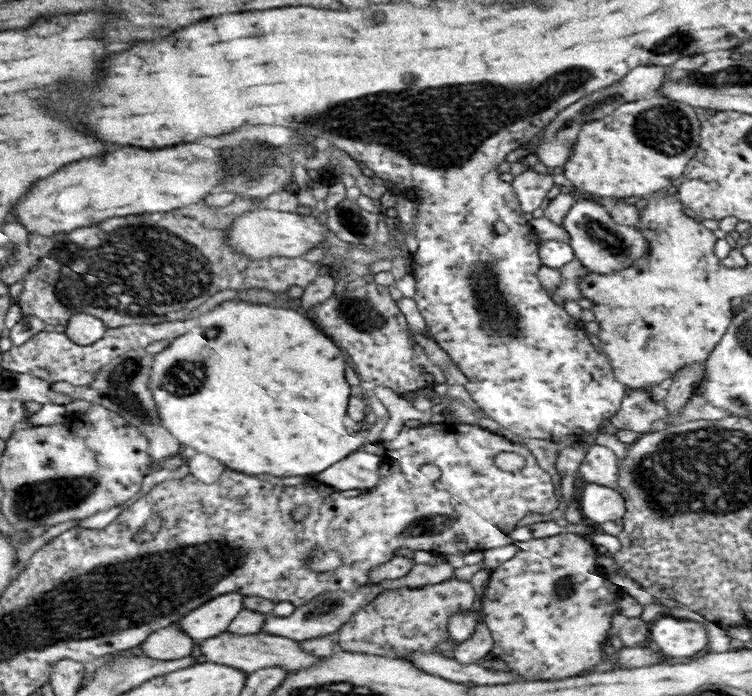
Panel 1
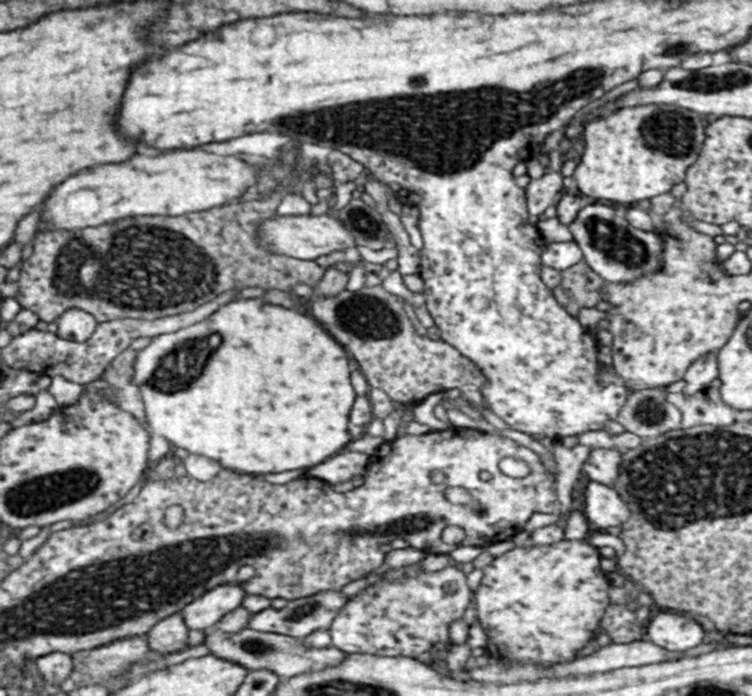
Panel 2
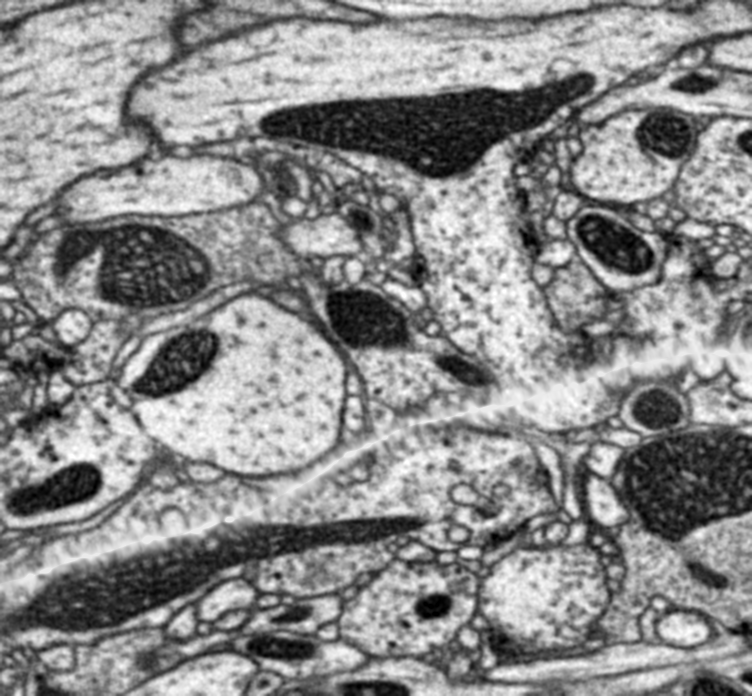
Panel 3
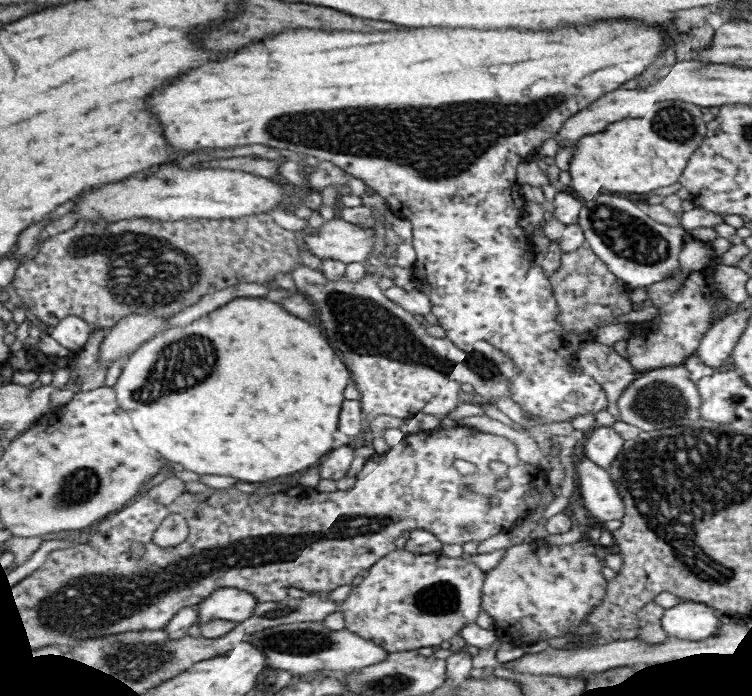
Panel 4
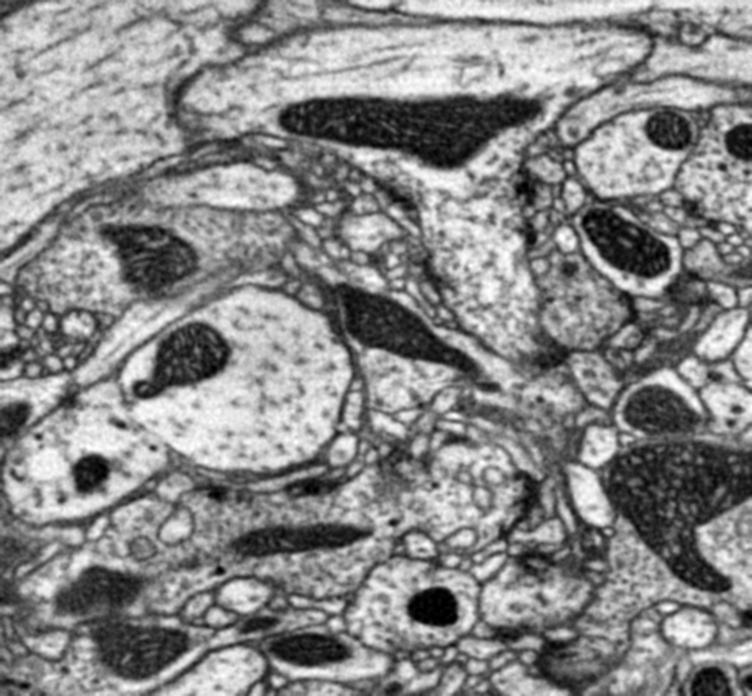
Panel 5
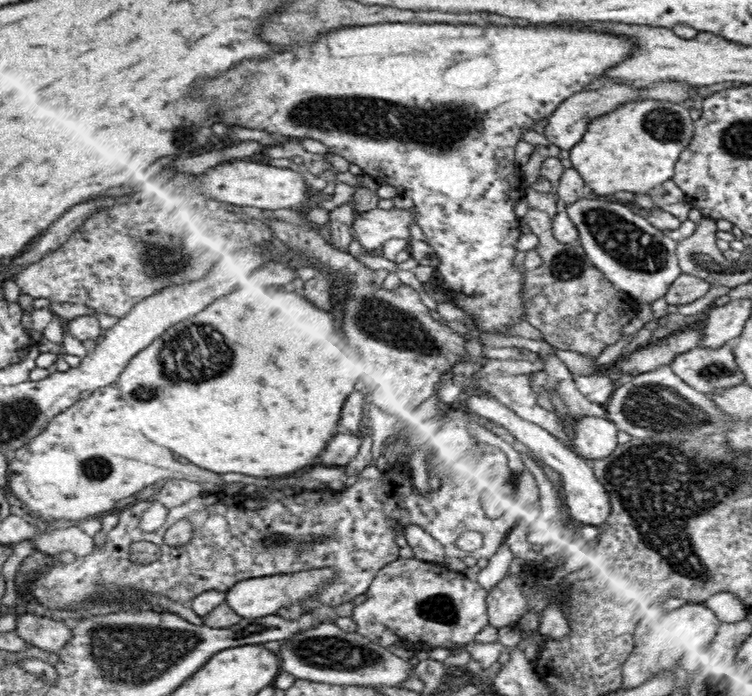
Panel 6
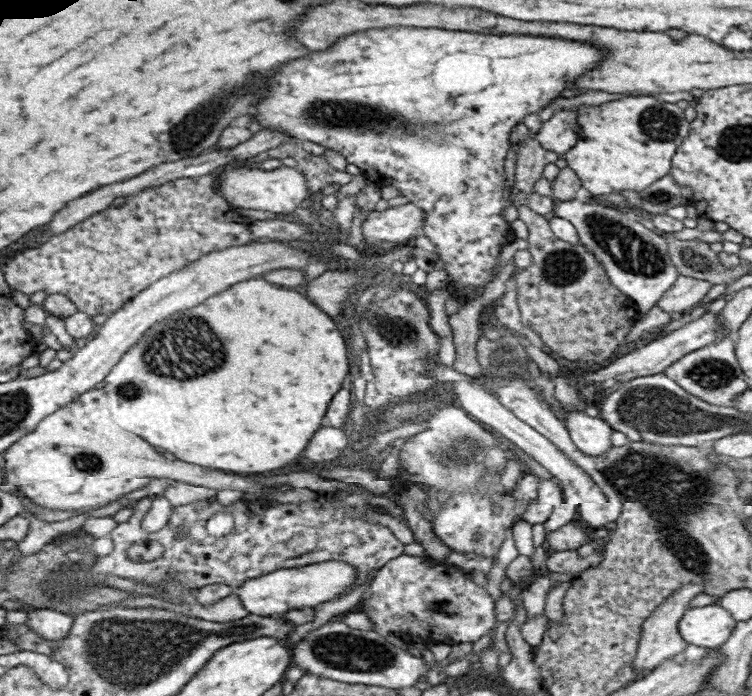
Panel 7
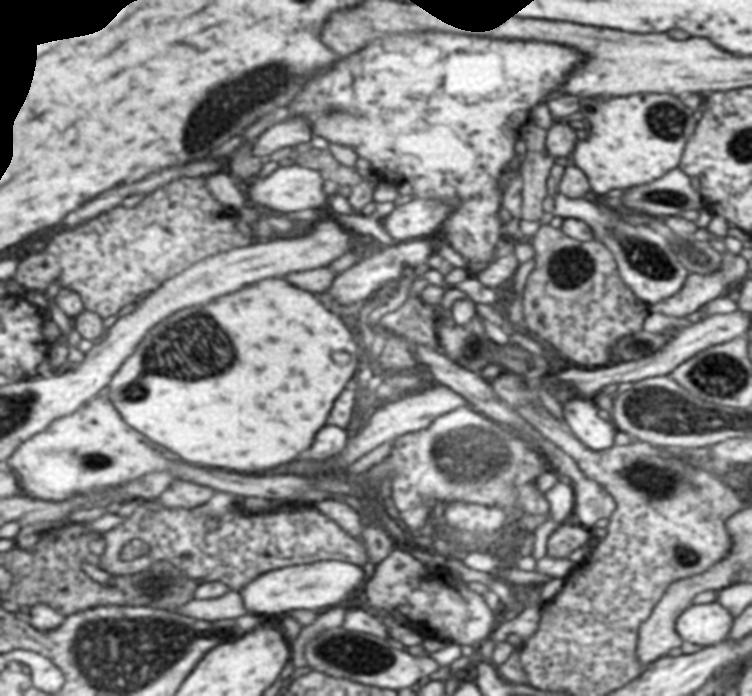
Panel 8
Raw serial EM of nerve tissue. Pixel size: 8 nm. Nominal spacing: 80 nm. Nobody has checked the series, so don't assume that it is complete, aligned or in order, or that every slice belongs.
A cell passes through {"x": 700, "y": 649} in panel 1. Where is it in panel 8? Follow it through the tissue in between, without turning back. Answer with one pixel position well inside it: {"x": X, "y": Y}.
{"x": 703, "y": 624}

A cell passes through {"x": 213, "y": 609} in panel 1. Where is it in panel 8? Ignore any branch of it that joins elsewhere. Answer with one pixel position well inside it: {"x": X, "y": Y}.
{"x": 308, "y": 586}

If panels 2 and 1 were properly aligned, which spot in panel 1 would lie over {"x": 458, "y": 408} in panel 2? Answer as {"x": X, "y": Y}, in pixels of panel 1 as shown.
{"x": 451, "y": 404}

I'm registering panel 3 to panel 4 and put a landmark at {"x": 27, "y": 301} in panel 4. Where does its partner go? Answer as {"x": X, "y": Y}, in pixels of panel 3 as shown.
{"x": 28, "y": 294}

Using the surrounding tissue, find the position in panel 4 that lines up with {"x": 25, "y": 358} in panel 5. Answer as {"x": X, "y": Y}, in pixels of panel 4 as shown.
{"x": 19, "y": 366}

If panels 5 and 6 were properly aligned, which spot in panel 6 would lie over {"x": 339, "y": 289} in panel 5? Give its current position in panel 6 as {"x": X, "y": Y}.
{"x": 336, "y": 286}

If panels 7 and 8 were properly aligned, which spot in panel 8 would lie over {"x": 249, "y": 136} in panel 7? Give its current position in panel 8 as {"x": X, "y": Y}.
{"x": 256, "y": 136}

